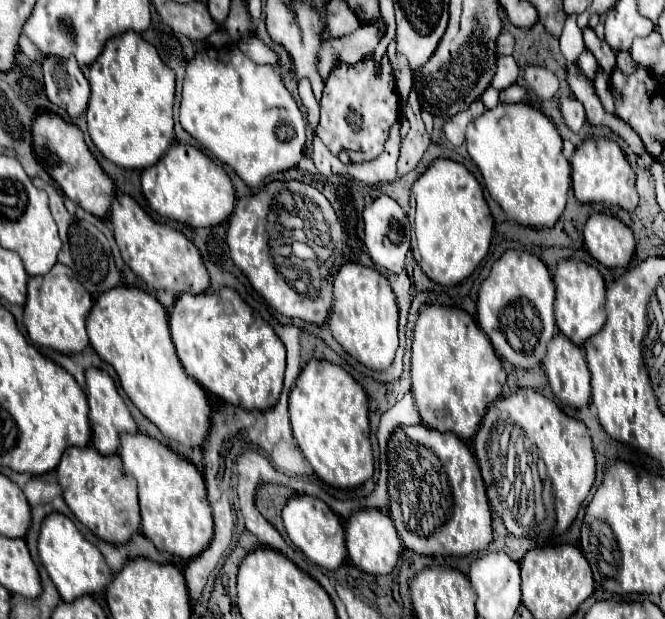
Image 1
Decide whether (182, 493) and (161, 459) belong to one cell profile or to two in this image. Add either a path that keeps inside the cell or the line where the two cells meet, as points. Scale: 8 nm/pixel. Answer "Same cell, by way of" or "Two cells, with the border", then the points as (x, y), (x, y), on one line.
Same cell, by way of (161, 482)

